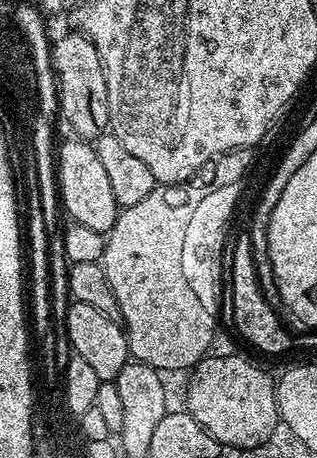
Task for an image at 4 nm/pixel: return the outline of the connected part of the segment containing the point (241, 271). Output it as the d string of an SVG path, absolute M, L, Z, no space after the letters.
M251 230L240 232L230 251L230 303L232 305L232 321L239 335L256 350L268 355L280 355L292 345L289 333L282 329L279 317L264 297L258 281L258 264L253 261L253 239Z

